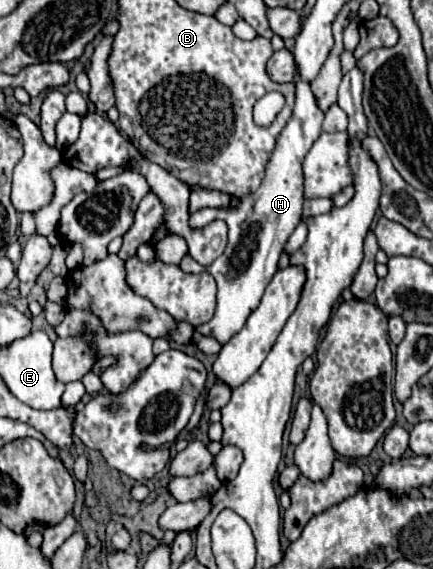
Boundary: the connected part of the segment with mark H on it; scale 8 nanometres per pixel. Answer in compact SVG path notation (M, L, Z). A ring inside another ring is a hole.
M295 73L295 107L293 117L287 121L283 131L277 137L277 145L271 153L269 165L265 169L265 179L261 187L251 197L237 197L235 207L205 207L191 215L191 225L201 227L213 219L223 219L229 225L229 243L221 257L217 257L207 271L217 281L217 309L209 323L199 325L195 331L209 335L225 345L233 335L237 335L247 317L257 309L261 295L273 275L279 269L279 257L285 249L285 243L293 229L301 223L303 207L303 159L309 153L311 145L321 135L323 113L315 105L315 97L307 81Z

